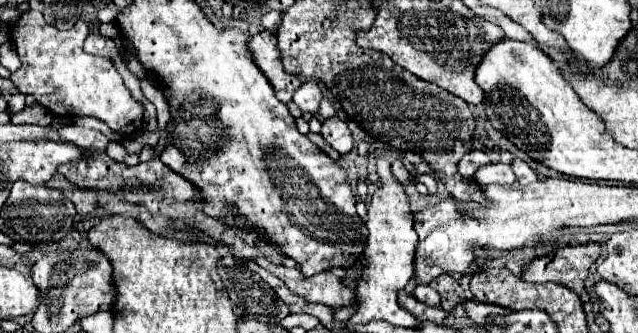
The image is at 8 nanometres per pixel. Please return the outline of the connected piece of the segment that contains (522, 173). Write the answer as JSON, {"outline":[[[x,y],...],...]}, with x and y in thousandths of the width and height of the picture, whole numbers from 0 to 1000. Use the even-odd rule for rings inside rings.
{"outline":[[[815,474],[803,480],[803,511],[806,511],[806,523],[809,523],[815,553],[831,553],[831,547],[843,541],[843,523],[821,480],[815,480]]]}

